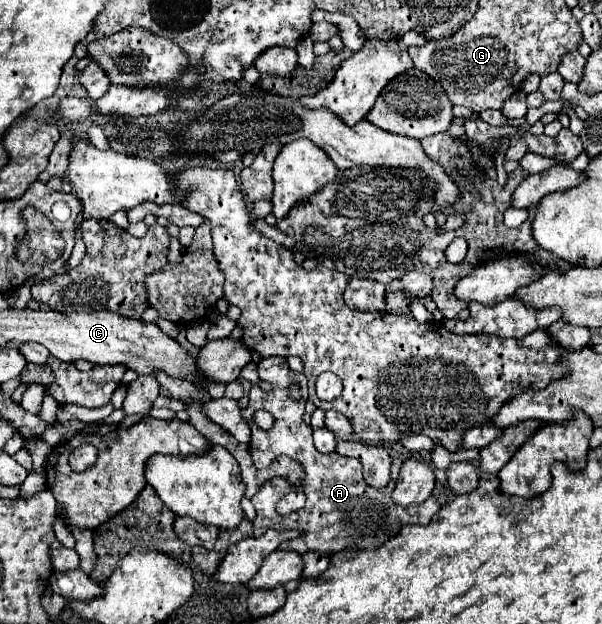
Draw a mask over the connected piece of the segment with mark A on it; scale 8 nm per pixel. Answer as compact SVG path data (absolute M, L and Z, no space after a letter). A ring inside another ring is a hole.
M262 358L258 362L258 374L262 382L268 382L272 386L270 392L264 392L260 388L260 384L254 384L250 390L250 404L246 410L242 410L242 416L248 420L250 428L252 428L252 440L250 440L250 454L254 460L256 468L268 468L270 462L276 456L288 456L294 458L302 468L304 468L304 478L302 478L302 486L304 486L304 494L306 494L306 504L302 510L290 514L290 516L280 516L276 514L276 504L280 502L280 498L284 498L290 490L294 490L294 486L286 480L286 478L272 478L268 480L264 486L260 486L258 494L252 498L256 510L258 510L258 518L256 518L256 534L254 536L262 536L262 532L266 532L266 528L276 528L278 530L300 530L302 536L290 542L284 542L280 548L284 550L294 550L294 552L320 552L320 554L328 554L334 556L336 552L344 552L348 546L356 544L360 548L368 548L368 546L380 546L384 542L390 540L390 536L396 536L396 532L404 526L404 524L428 524L432 520L432 516L446 504L446 486L436 482L435 491L438 491L438 500L433 493L424 503L422 508L418 510L410 510L410 508L402 508L396 506L390 498L392 490L394 490L394 482L398 478L402 460L400 458L392 458L392 472L390 472L390 482L386 488L372 488L364 482L362 478L362 464L356 458L348 458L348 456L340 456L336 452L332 454L320 454L314 444L312 444L312 430L310 426L304 424L302 416L304 416L304 404L308 400L308 388L306 388L306 378L302 374L296 374L288 368L284 358ZM298 384L302 390L302 398L294 400L290 396L290 386ZM256 410L266 410L274 416L274 426L270 430L260 430L254 424L254 412ZM268 502L274 504L274 516L278 516L278 520L274 518L274 522L270 520L270 510L266 508Z

